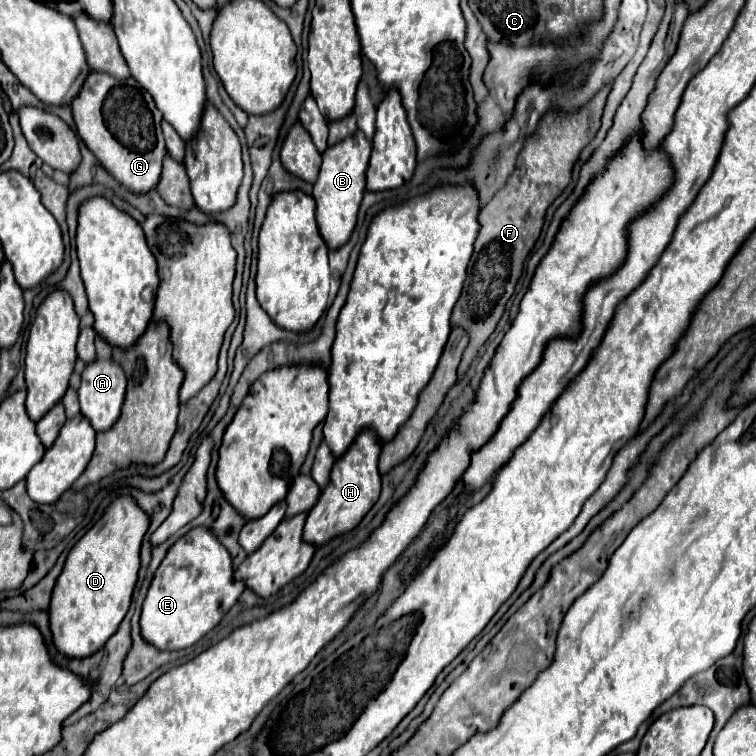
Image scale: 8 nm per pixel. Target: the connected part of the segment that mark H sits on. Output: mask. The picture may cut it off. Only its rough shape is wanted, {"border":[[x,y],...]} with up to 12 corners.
{"border":[[362,430],[336,458],[304,540],[352,530],[380,496],[382,442]]}

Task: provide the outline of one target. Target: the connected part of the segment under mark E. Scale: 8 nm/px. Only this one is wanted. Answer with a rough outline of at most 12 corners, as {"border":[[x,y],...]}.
{"border":[[214,532],[168,548],[144,598],[142,636],[188,648],[246,586]]}

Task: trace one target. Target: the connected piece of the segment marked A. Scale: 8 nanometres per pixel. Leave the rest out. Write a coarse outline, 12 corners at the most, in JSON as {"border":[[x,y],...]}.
{"border":[[114,360],[86,364],[80,410],[96,432],[118,420],[126,376]]}

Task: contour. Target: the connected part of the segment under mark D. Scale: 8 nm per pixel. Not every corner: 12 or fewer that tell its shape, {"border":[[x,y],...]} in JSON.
{"border":[[118,496],[56,580],[60,652],[100,650],[128,612],[150,526]]}

